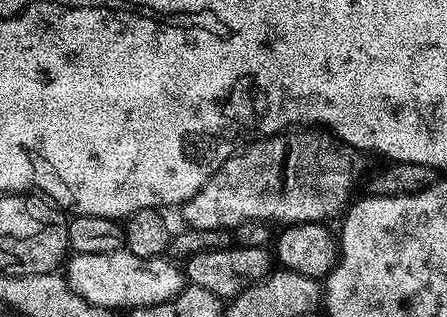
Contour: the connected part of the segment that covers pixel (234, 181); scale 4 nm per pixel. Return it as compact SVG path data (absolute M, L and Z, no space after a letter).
M288 129L278 135L269 135L230 155L209 177L207 184L187 203L182 204L183 219L193 231L227 231L250 219L268 225L293 223L323 223L334 215L342 216L352 202L351 190L359 171L346 159L348 148L327 129Z

